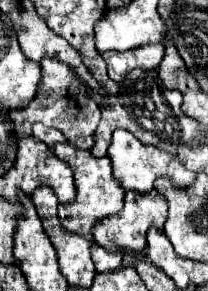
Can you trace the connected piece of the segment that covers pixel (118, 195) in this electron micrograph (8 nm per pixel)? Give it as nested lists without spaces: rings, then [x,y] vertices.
[[[67,142],[55,144],[53,152],[59,160],[65,160],[71,166],[75,174],[75,188],[77,188],[77,196],[71,204],[59,204],[59,220],[65,230],[81,234],[87,240],[93,240],[93,234],[91,234],[93,224],[109,214],[121,212],[125,190],[121,188],[121,184],[117,184],[117,180],[113,180],[113,168],[111,168],[109,156],[97,158],[91,152],[73,148],[73,144],[67,144]]]

